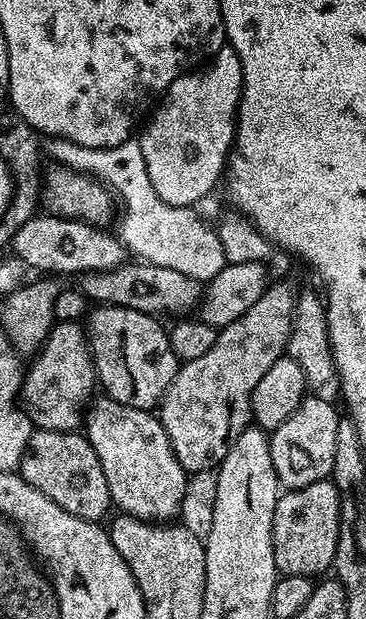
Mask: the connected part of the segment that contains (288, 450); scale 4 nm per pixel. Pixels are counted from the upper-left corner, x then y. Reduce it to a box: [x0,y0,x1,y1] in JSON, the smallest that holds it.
[269,396,341,490]

